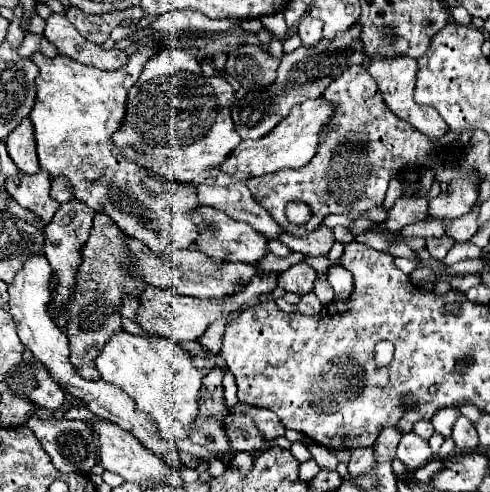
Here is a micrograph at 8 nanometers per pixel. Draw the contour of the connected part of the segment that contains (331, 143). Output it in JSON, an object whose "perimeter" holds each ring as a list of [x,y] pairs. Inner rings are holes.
{"perimeter":[[[354,64],[344,70],[344,74],[340,74],[320,98],[330,102],[336,112],[320,132],[316,158],[300,170],[278,170],[246,182],[256,202],[260,202],[276,224],[292,236],[308,236],[318,230],[330,214],[346,214],[350,220],[366,216],[368,210],[384,202],[392,176],[404,176],[408,172],[420,174],[438,164],[452,164],[454,156],[458,156],[458,148],[440,146],[438,138],[422,134],[390,112],[366,66]],[[292,200],[302,200],[312,208],[314,216],[308,224],[294,226],[286,220],[284,206]]]}

